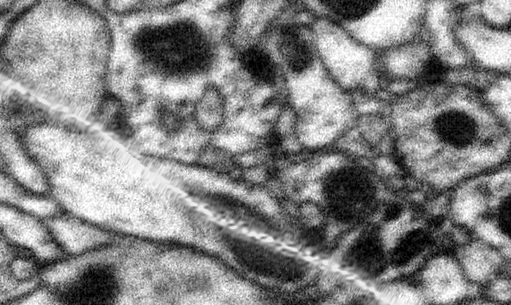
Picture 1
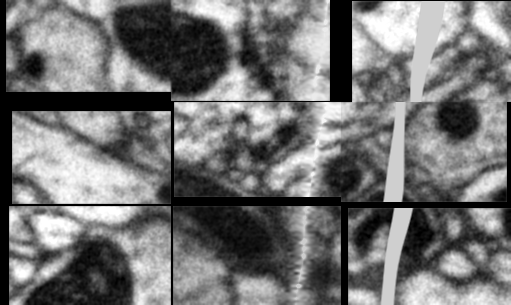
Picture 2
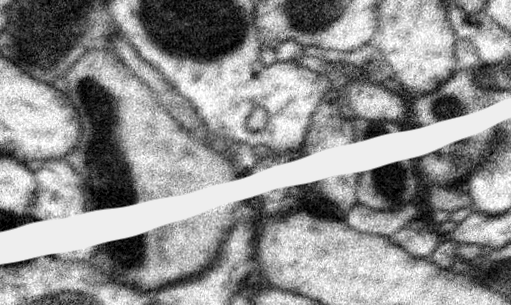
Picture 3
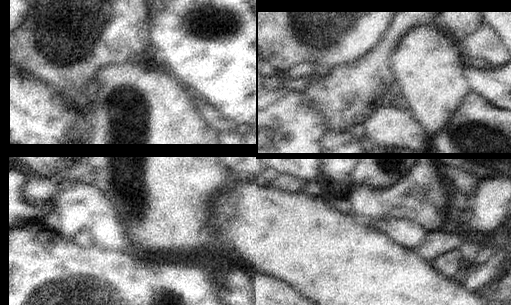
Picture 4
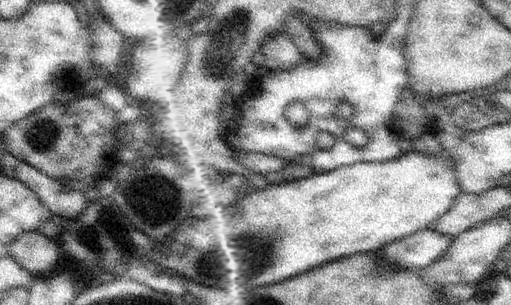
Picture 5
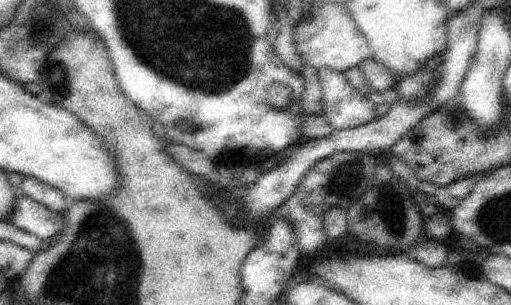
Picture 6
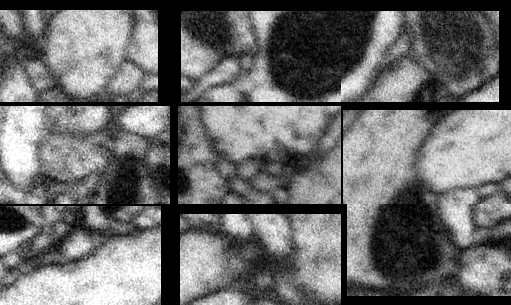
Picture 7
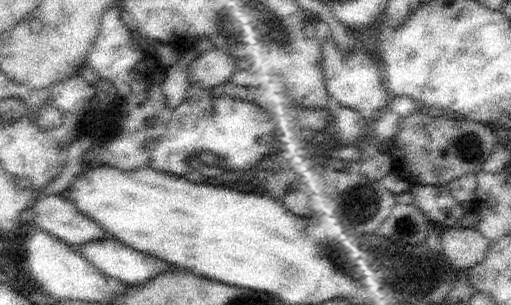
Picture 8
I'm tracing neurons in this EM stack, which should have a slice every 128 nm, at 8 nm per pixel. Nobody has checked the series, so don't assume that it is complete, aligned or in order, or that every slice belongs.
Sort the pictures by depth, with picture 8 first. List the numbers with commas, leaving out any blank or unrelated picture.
8, 5, 1, 2, 6, 7, 3, 4

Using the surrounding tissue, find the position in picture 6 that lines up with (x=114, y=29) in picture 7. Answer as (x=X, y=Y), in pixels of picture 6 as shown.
(x=383, y=20)

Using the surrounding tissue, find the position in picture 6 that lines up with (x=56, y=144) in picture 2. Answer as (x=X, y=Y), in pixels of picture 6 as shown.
(x=56, y=130)

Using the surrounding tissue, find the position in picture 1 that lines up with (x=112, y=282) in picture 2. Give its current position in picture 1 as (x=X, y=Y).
(x=116, y=277)

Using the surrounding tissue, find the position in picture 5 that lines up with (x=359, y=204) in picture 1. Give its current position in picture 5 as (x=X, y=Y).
(x=146, y=202)

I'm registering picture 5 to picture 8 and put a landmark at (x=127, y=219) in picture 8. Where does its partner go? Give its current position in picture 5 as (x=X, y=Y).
(x=387, y=219)

